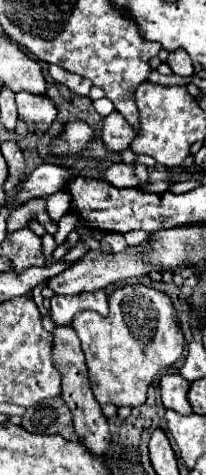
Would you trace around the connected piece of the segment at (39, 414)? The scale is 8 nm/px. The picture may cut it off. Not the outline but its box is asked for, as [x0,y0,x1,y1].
[22,395,78,441]

